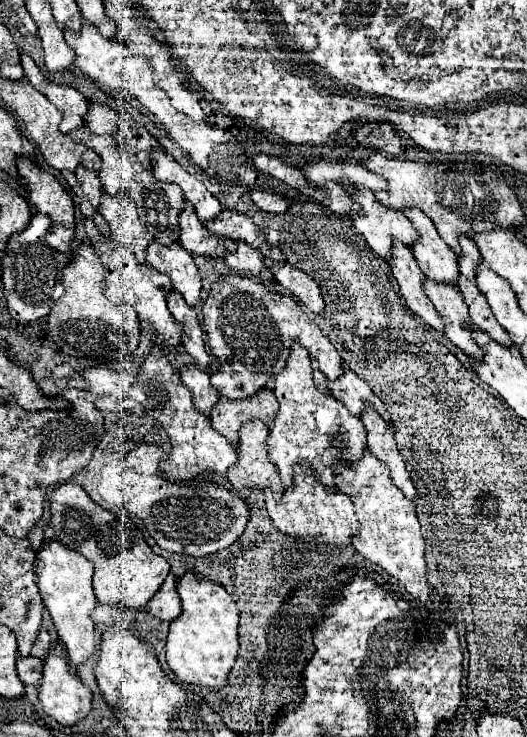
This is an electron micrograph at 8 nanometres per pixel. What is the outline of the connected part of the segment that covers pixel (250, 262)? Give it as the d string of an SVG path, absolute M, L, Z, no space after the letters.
M242 240L236 244L236 252L226 254L224 262L226 262L232 270L236 270L236 272L240 272L240 274L244 274L244 276L258 276L258 274L262 272L262 268L264 268L262 254L256 252L250 244L246 244L246 242L242 242Z

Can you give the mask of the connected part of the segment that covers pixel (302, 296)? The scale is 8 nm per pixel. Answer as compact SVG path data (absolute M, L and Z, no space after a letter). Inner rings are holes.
M270 262L268 268L272 270L274 278L286 288L290 290L298 300L302 300L310 312L314 314L322 314L324 310L324 300L320 296L320 290L318 290L318 284L314 282L314 278L310 278L306 272L302 272L300 268L294 268L292 264L288 262Z

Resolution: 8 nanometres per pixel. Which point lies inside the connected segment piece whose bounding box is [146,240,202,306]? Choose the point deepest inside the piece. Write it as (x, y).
(174, 261)

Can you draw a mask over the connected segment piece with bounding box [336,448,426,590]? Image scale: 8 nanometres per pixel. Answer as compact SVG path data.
M364 448L362 460L342 466L340 470L342 480L340 484L336 484L336 490L344 492L352 500L356 520L360 524L360 530L356 532L356 540L352 540L352 546L356 544L356 550L364 554L364 558L382 566L388 574L398 578L408 590L408 564L426 566L424 538L416 516L416 504L412 500L406 500L402 490L394 486L386 464L372 456L368 448Z

